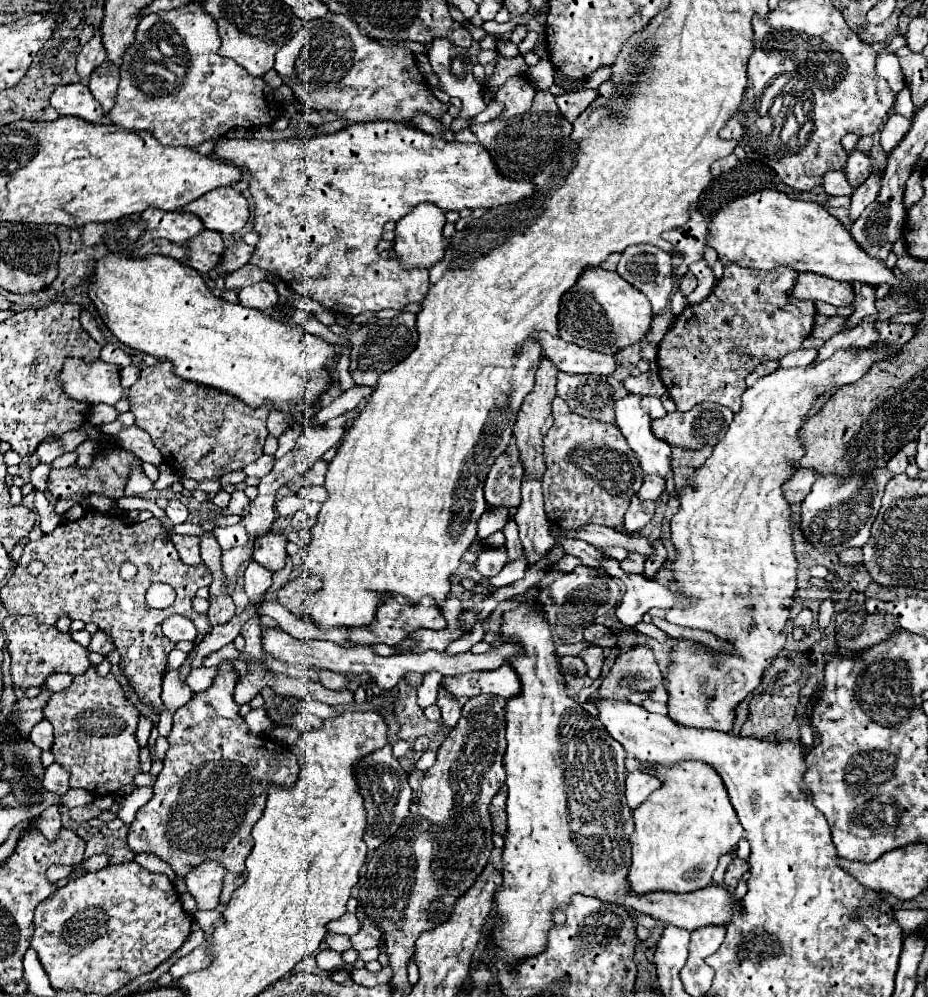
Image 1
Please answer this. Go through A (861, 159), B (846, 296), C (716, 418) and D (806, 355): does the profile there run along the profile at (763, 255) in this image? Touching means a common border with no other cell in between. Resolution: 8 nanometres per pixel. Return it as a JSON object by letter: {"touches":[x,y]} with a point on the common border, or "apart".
{"A":"apart","B":{"touches":[826,276]},"C":"apart","D":"apart"}

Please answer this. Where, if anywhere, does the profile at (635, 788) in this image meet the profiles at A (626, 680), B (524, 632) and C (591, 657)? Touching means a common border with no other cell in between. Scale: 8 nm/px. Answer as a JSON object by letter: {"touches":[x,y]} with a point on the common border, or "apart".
{"A":"apart","B":{"touches":[624,793]},"C":"apart"}

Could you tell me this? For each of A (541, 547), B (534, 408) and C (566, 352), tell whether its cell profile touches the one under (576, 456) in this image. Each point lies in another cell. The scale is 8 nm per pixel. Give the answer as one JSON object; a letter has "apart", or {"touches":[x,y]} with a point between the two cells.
{"A":{"touches":[543,502]},"B":{"touches":[546,435]},"C":"apart"}

